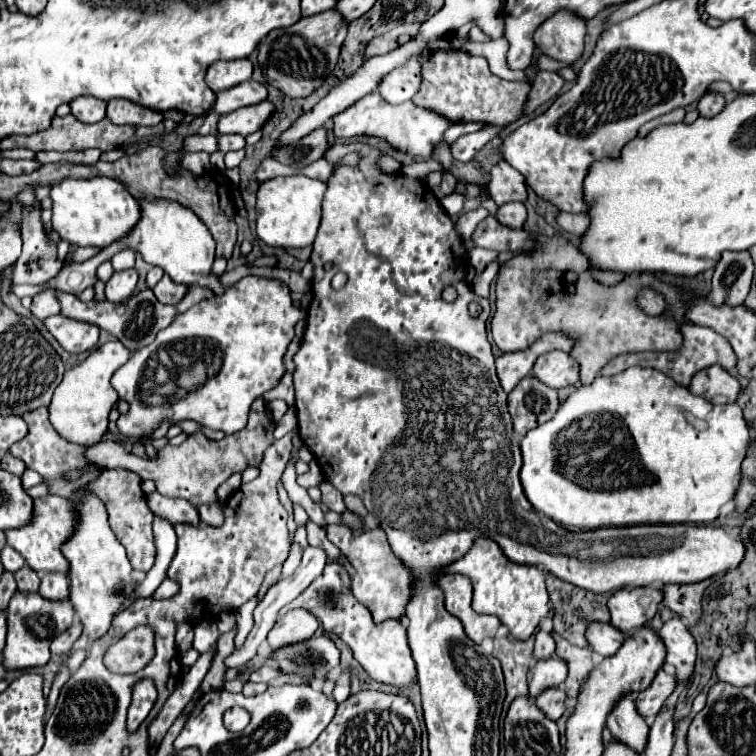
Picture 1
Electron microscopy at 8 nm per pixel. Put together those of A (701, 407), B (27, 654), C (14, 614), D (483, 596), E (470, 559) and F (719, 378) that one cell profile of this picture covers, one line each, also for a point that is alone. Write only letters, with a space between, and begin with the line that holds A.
A
B C
D E
F

